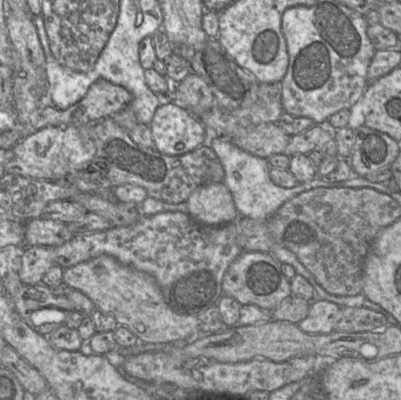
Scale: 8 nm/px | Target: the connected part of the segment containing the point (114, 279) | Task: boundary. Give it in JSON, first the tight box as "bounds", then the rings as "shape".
{"bounds":[63,254,200,342],"shape":[[[103,254],[65,268],[63,282],[87,295],[96,309],[112,315],[118,326],[126,327],[140,342],[190,341],[200,333],[197,316],[174,312],[165,302],[161,289],[152,275],[122,264],[113,256]]]}

